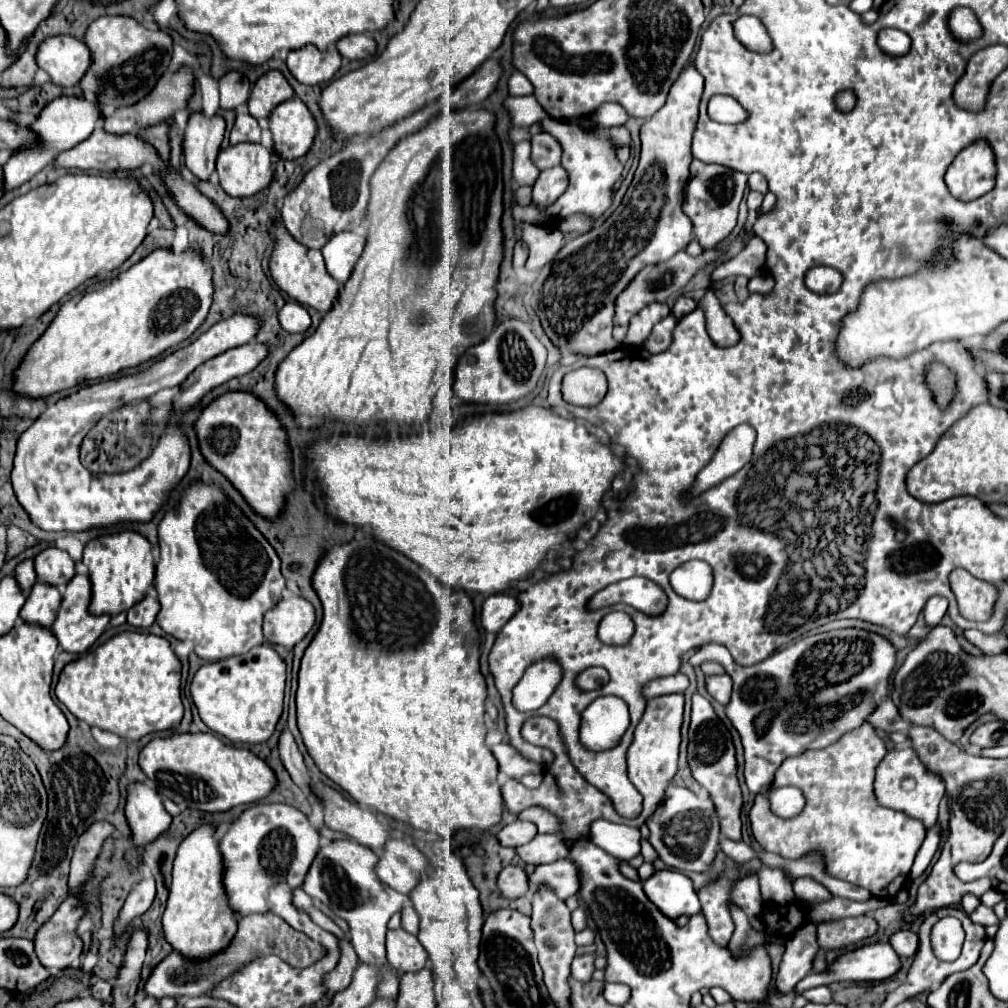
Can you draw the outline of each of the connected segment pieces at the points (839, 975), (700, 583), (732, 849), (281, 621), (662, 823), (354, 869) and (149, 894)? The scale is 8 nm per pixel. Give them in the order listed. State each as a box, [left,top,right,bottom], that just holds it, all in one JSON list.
[[797,943,901,993],[669,561,713,601],[721,839,755,865],[263,595,315,647],[647,785,719,873],[303,839,399,965],[115,879,155,933]]

